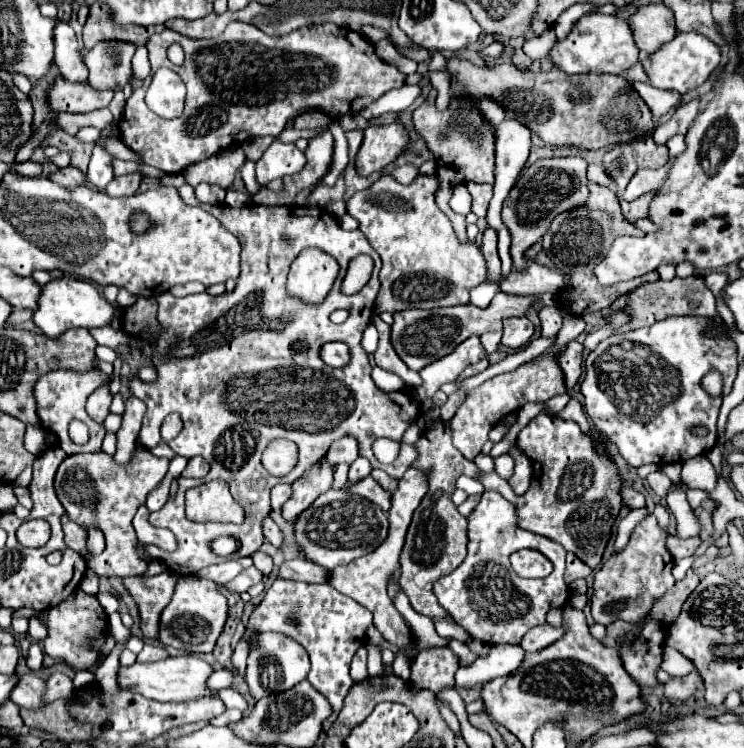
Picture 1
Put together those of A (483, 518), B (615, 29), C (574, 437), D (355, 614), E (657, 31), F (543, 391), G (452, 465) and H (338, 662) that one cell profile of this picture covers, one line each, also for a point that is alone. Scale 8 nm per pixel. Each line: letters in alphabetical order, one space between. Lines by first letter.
A
B
C
D H
E
F
G

